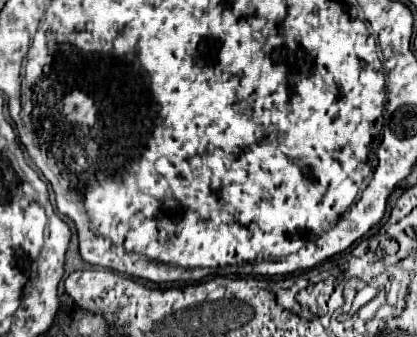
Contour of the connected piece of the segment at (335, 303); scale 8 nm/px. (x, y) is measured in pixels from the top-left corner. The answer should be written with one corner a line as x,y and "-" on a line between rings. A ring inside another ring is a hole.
344,284
338,286
334,290
334,292
331,294
329,301
328,301
330,314
334,313
335,310
337,310
343,305
344,303
343,289
344,289

